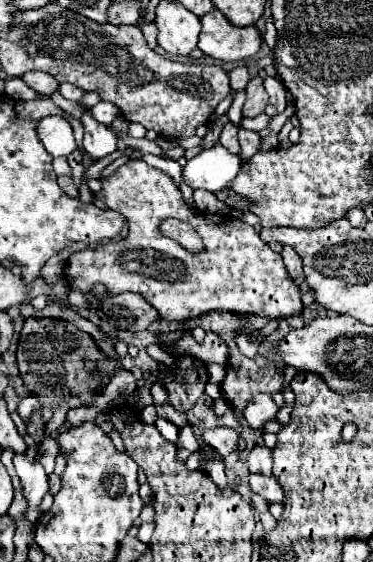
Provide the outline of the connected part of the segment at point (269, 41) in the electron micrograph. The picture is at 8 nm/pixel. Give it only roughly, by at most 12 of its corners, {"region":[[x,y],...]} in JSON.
{"region":[[272,16],[266,20],[263,40],[273,50],[277,41],[277,30]]}

